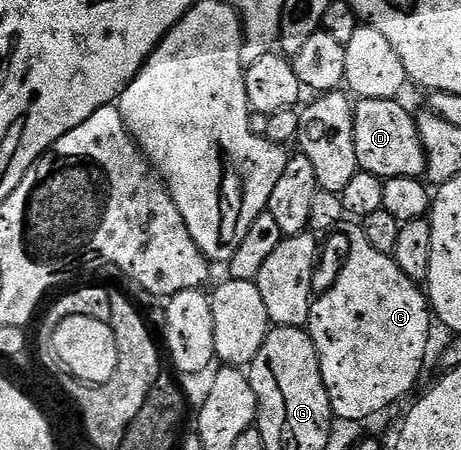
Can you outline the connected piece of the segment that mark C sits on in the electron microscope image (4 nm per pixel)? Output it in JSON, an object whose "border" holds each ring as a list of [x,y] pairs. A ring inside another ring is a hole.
{"border":[[[354,223],[354,226],[347,231],[346,237],[350,240],[350,254],[346,257],[346,262],[342,265],[342,270],[338,273],[338,278],[334,281],[334,286],[326,294],[315,296],[310,306],[310,324],[308,332],[314,341],[316,355],[320,363],[320,371],[324,379],[324,387],[330,396],[330,412],[335,418],[343,417],[346,421],[362,421],[365,417],[374,417],[377,413],[382,413],[389,407],[393,401],[398,401],[414,384],[418,381],[422,369],[426,365],[425,348],[428,347],[429,319],[432,316],[432,310],[428,304],[428,297],[425,292],[420,290],[419,282],[408,279],[404,271],[394,262],[393,256],[389,253],[376,251],[372,243],[368,243],[368,235],[364,235],[361,224]]]}

